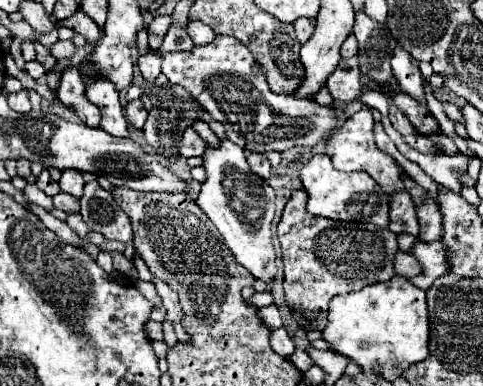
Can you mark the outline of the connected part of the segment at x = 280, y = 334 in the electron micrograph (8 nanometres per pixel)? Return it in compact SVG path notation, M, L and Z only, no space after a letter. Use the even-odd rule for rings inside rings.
M280 327L271 332L270 346L272 346L272 350L274 350L276 354L280 354L280 356L284 356L284 358L288 358L288 354L294 352L294 342L290 340L290 336L288 336L284 327Z

